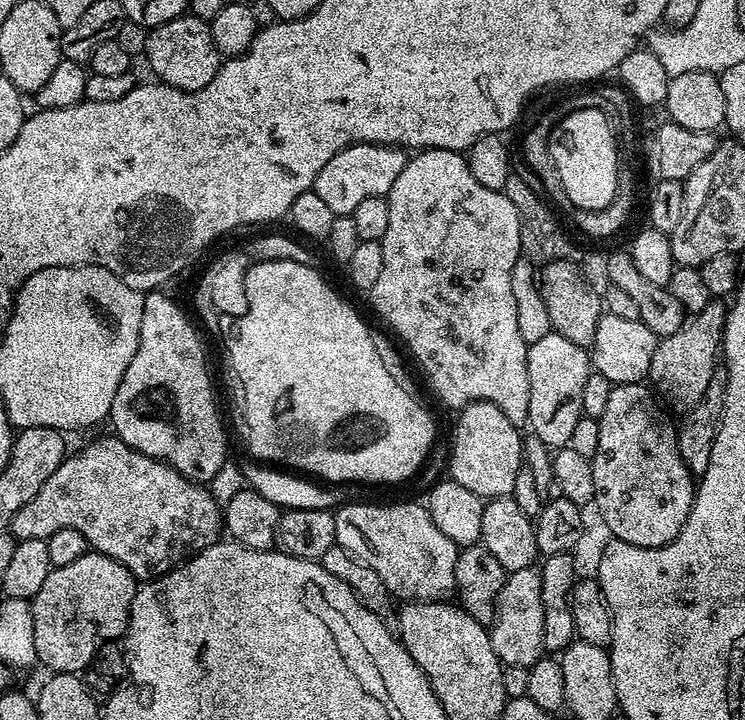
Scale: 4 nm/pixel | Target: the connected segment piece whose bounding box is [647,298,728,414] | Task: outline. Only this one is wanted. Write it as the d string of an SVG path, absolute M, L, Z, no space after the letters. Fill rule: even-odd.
M711 299L702 311L695 313L685 323L684 327L657 341L647 379L655 395L673 413L689 412L694 406L698 406L698 402L702 402L702 394L706 394L706 386L710 386L710 374L714 374L718 367L727 309L725 301Z

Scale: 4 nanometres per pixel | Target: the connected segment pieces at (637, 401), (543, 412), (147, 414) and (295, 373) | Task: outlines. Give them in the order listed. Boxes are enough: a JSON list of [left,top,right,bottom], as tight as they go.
[[591,382,696,548],[527,332,590,449],[110,290,229,482],[224,262,437,486]]

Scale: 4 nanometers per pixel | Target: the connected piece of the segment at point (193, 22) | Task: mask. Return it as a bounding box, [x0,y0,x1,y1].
[142,14,222,92]

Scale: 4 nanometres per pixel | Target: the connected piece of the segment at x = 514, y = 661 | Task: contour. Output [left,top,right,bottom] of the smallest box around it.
[490,567,545,669]

